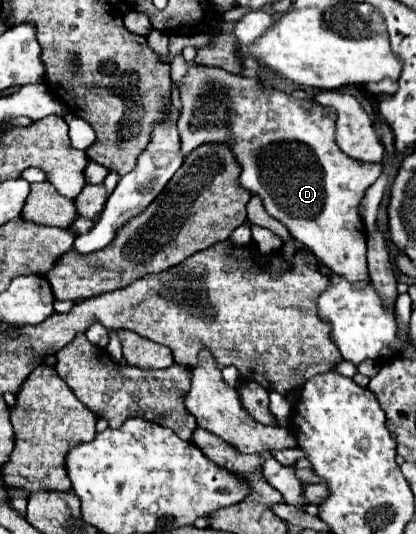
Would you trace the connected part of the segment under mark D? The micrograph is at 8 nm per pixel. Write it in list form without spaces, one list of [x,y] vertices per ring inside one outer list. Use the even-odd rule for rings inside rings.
[[[188,62],[186,86],[180,88],[180,98],[184,108],[176,126],[184,154],[190,154],[204,142],[228,142],[242,166],[240,184],[262,198],[264,208],[272,218],[278,218],[304,248],[312,250],[322,264],[326,264],[334,274],[346,278],[352,286],[370,282],[366,268],[364,224],[358,220],[356,206],[360,204],[366,188],[380,176],[380,164],[360,164],[346,156],[334,142],[336,122],[322,114],[320,104],[314,104],[314,108],[308,110],[284,92],[260,86],[256,78],[236,76],[222,68],[198,66],[194,62]]]

